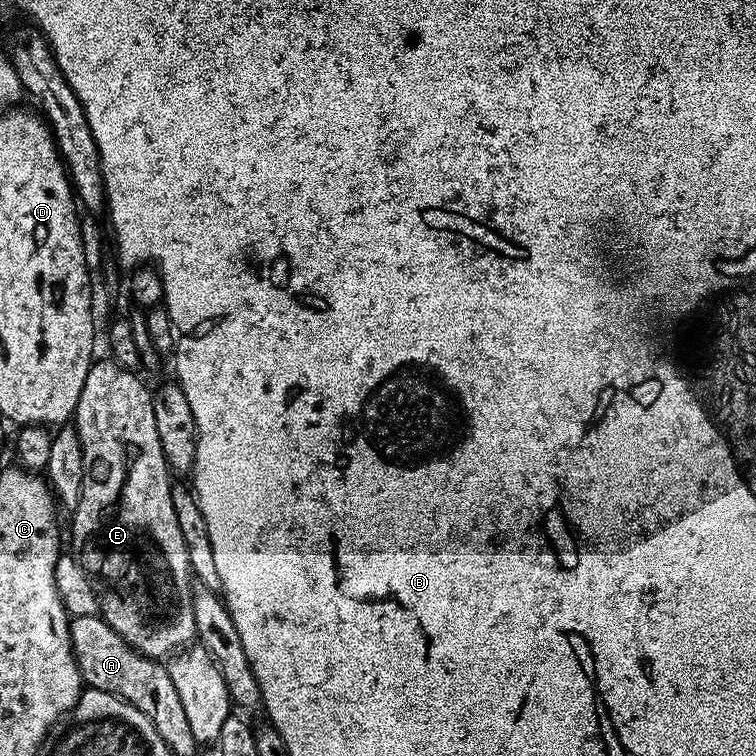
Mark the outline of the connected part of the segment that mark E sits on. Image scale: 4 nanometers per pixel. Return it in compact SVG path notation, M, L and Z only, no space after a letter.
M111 358L97 359L90 366L86 374L86 382L82 386L82 394L78 398L74 427L82 448L82 490L78 498L78 506L71 513L72 520L72 548L73 553L80 552L78 564L80 568L94 581L100 583L98 587L99 615L105 624L108 624L122 637L131 637L131 632L148 632L152 640L180 640L184 636L184 628L188 630L196 627L194 604L188 601L188 580L193 579L190 558L186 554L186 544L182 542L182 532L178 530L178 520L174 518L174 504L172 502L173 483L168 482L170 469L164 461L162 442L158 442L158 430L154 426L153 393L136 377L137 373L131 368L123 368Z

